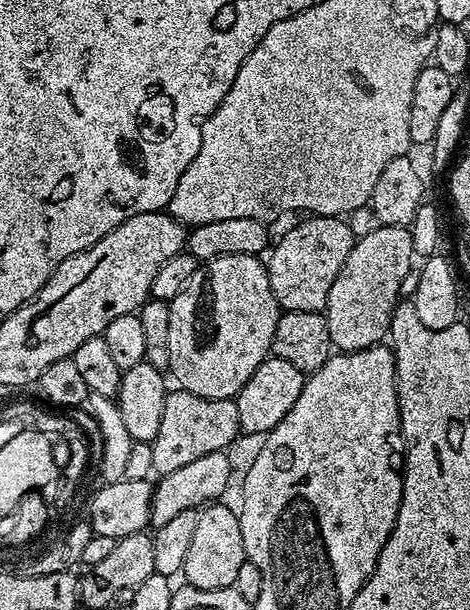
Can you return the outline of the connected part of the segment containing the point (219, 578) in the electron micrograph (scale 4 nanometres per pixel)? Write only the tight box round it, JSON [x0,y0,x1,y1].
[181,502,247,590]

